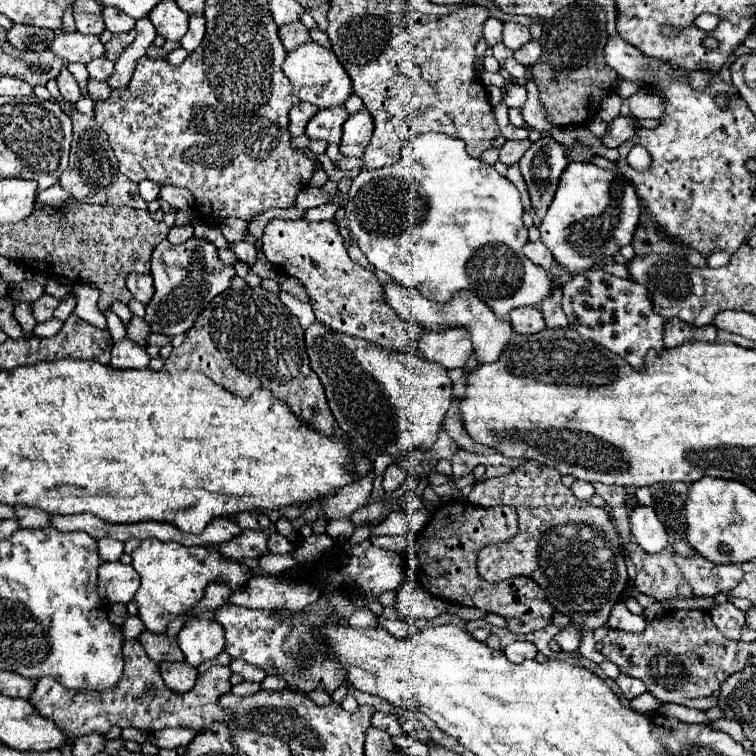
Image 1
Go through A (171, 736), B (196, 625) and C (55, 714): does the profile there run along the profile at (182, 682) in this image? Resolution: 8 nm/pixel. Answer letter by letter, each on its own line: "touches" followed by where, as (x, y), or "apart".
A: apart
B: touches (189, 664)
C: touches (170, 688)

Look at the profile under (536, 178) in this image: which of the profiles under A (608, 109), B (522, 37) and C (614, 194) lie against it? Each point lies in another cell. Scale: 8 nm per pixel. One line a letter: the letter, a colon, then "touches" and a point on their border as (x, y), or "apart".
A: apart
B: apart
C: touches (555, 190)

